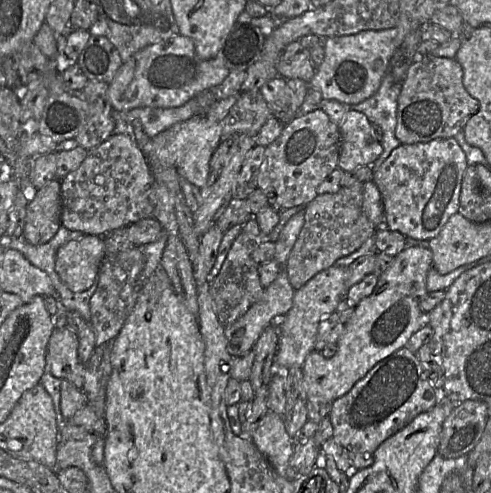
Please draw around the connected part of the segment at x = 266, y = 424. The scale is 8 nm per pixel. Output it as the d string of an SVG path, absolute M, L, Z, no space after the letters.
M268 410L250 439L276 472L286 477L294 452L294 439L287 433L283 417Z

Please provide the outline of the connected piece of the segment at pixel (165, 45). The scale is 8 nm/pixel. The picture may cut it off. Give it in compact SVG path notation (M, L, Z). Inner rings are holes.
M178 34L146 46L123 62L109 84L108 97L113 109L119 112L142 107L179 107L200 93L221 84L229 72L215 57L209 60L200 59L196 55L192 39Z

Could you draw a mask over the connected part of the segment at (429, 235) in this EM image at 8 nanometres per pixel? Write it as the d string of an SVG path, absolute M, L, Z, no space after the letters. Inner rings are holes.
M454 138L401 144L373 172L384 212L384 226L416 240L431 240L459 209L466 155Z

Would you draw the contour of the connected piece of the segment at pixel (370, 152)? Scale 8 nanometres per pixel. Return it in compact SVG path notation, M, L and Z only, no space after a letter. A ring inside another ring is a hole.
M347 110L339 127L339 169L352 171L362 166L370 166L382 154L382 144L363 113Z

